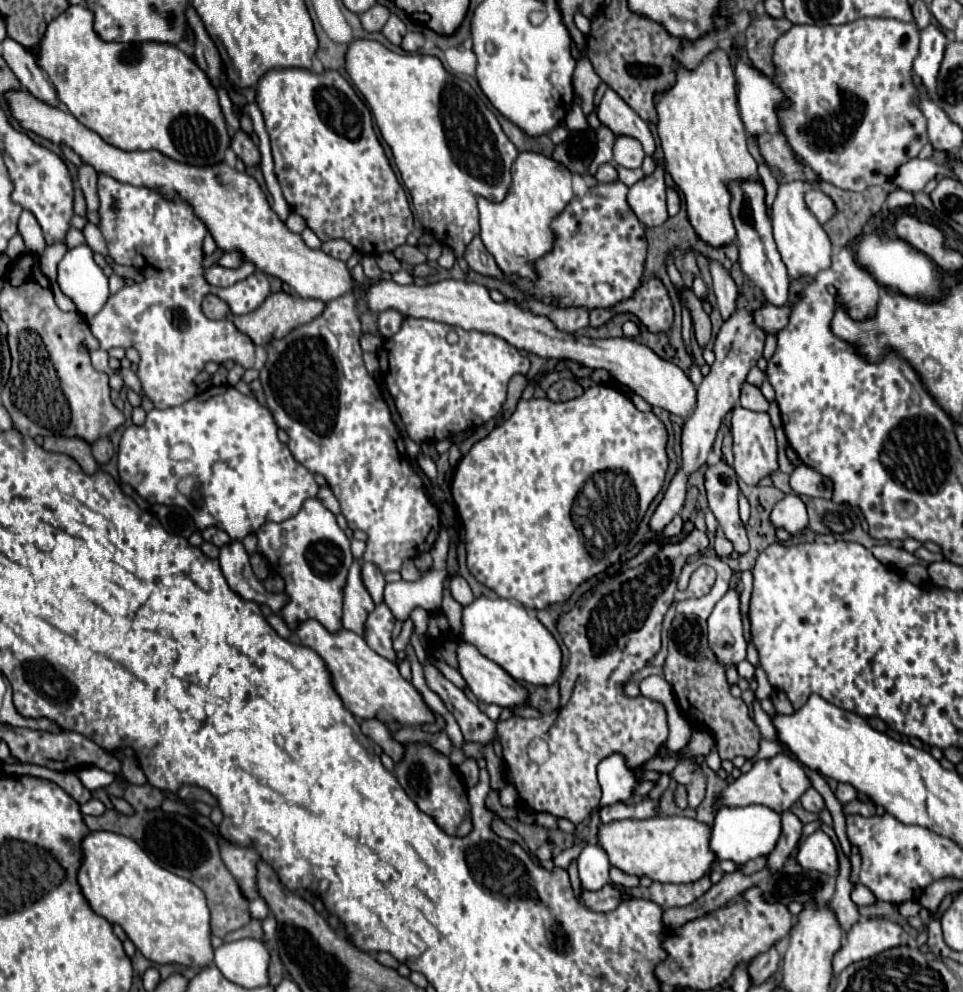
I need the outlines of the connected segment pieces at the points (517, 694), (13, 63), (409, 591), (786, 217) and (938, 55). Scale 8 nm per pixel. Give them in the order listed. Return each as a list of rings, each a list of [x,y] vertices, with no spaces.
[[[458,640],[458,670],[468,688],[486,704],[514,708],[526,704],[526,690],[498,664],[482,656],[472,644]]]
[[[6,38],[2,42],[2,56],[8,62],[8,66],[12,68],[12,72],[16,74],[16,78],[20,80],[20,84],[26,90],[30,90],[38,100],[44,100],[52,106],[60,104],[54,86],[44,76],[44,72],[38,68],[38,64],[28,48],[24,48],[22,44],[18,44],[12,38]]]
[[[441,528],[436,544],[430,554],[436,554],[436,564],[432,572],[426,572],[418,582],[388,582],[384,588],[384,602],[392,608],[398,620],[406,620],[414,606],[422,606],[428,612],[436,612],[442,602],[442,582],[446,574],[446,552],[448,552],[448,532]]]
[[[788,182],[778,188],[778,196],[772,204],[772,228],[774,240],[782,254],[782,262],[788,268],[790,280],[798,280],[802,276],[816,276],[816,272],[830,266],[830,240],[816,218],[808,212],[804,204],[804,184],[802,182]]]
[[[930,24],[926,30],[920,30],[920,54],[914,60],[913,73],[924,82],[928,96],[936,98],[936,78],[946,50],[946,36],[936,24]]]

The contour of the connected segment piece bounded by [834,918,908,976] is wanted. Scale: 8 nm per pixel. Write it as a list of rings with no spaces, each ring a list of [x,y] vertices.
[[[884,918],[860,920],[848,932],[846,946],[842,946],[834,956],[834,976],[840,974],[848,964],[872,958],[888,948],[902,944],[908,944],[908,934],[900,924]]]

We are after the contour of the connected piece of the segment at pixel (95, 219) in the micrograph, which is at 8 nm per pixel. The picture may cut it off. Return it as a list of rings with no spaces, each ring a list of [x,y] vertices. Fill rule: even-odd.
[[[84,164],[80,168],[80,188],[84,192],[84,198],[86,198],[86,204],[88,204],[88,220],[92,224],[100,224],[100,216],[98,216],[98,208],[100,208],[100,202],[98,202],[98,194],[96,194],[96,178],[98,174],[94,172],[92,166]]]

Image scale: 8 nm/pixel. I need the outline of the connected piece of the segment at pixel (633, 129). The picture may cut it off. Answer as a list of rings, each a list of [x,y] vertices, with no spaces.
[[[610,88],[604,92],[604,96],[598,104],[598,118],[616,136],[636,138],[642,144],[646,156],[654,156],[656,144],[654,144],[654,136],[652,136],[648,124]]]

